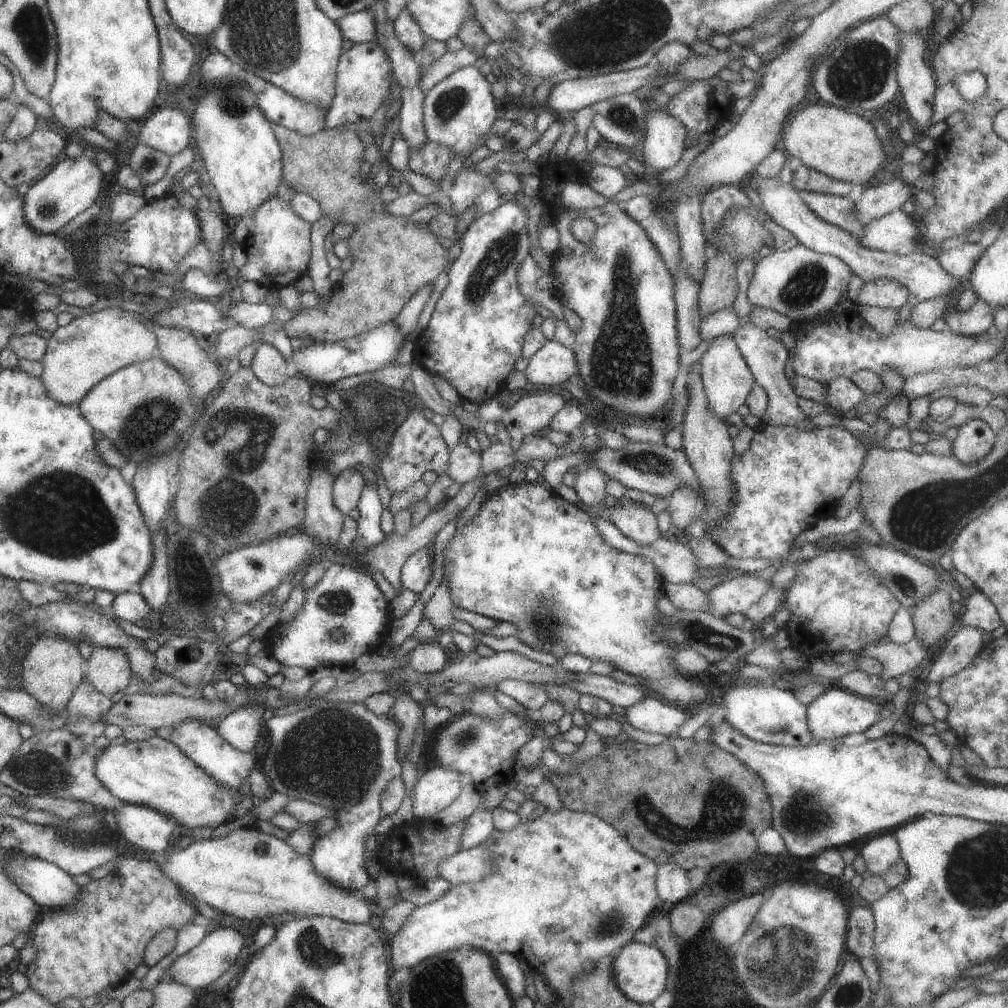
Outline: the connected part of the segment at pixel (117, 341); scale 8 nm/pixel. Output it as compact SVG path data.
M107 306L97 312L73 318L67 325L57 327L55 332L46 335L46 342L45 354L39 360L42 366L39 380L45 388L45 394L63 406L78 404L81 398L108 374L133 362L151 358L158 352L157 340L153 332L145 326L145 322L139 318L139 315L123 310L123 307L119 308L119 306Z

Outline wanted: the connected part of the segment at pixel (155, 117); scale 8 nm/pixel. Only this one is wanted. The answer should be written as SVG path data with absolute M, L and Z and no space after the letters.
M166 104L163 107L159 106L149 118L145 117L137 134L138 144L163 152L169 157L181 152L189 144L193 128L191 120L183 110Z

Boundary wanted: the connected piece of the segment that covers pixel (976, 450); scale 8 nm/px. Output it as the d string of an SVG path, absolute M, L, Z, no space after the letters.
M968 419L951 441L951 455L963 464L977 464L993 448L993 430L980 419Z

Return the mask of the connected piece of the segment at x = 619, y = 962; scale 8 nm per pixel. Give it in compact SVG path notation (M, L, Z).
M634 941L625 943L625 946L615 953L615 958L611 962L611 970L613 970L613 982L617 990L625 998L637 1004L653 1002L665 990L665 984L667 984L667 962L655 945L650 946Z

